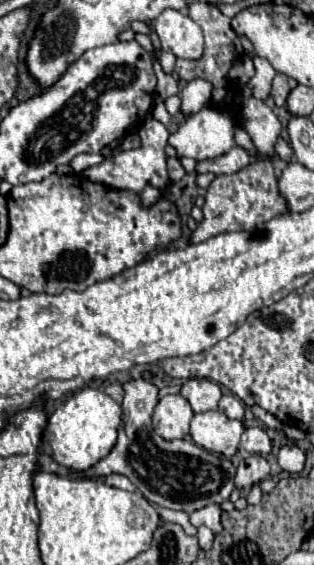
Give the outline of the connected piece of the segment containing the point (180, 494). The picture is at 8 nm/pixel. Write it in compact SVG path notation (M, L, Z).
M128 380L122 384L122 432L118 432L118 442L112 452L100 460L88 472L78 472L78 476L108 476L124 474L130 478L138 492L152 504L172 510L194 512L208 504L222 504L230 498L234 490L234 464L212 452L206 452L190 440L164 440L152 430L152 412L158 402L158 386L148 380Z

